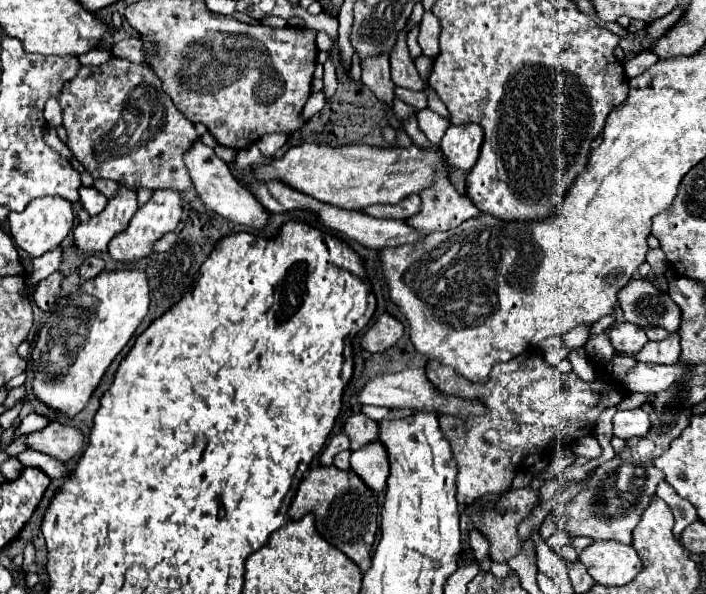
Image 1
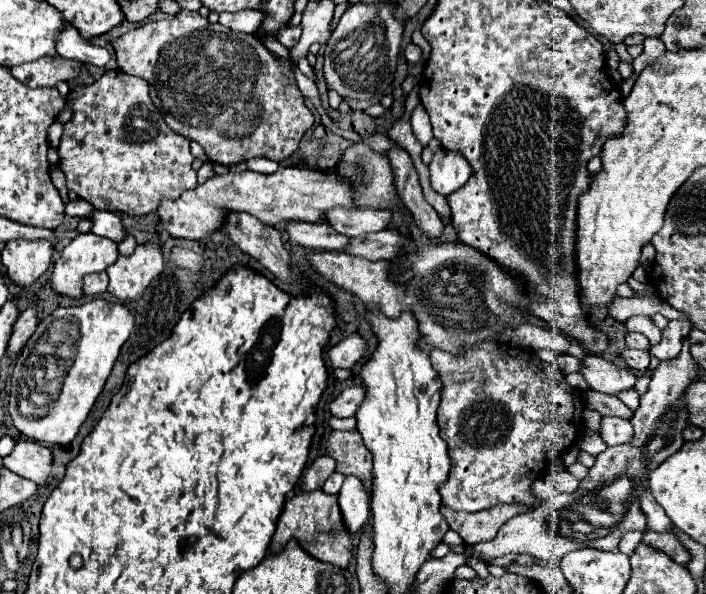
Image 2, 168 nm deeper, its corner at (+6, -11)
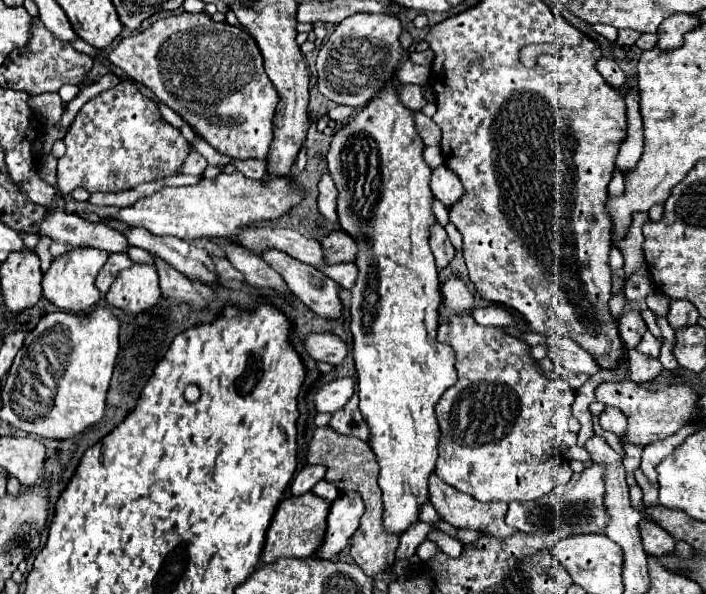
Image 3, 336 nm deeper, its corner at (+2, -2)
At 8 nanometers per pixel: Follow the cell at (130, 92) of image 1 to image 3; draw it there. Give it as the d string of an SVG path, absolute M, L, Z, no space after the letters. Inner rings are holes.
M119 83L117 87L103 91L101 95L87 101L83 109L77 113L63 141L67 145L67 151L57 165L57 183L63 195L71 193L77 187L87 189L89 193L97 193L97 191L113 193L113 191L133 189L139 183L165 179L173 175L175 169L181 167L183 159L189 155L189 143L181 135L181 131L169 125L161 117L159 107L131 83Z

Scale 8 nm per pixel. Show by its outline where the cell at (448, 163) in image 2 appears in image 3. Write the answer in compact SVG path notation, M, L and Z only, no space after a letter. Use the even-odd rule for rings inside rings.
M443 165L433 169L431 191L433 191L433 197L439 199L447 209L451 209L455 203L459 203L461 197L465 195L465 189L463 189L459 177L453 175L453 171Z

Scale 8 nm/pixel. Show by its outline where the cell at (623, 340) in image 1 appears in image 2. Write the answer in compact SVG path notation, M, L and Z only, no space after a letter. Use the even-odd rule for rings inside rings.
M625 348L625 350L621 352L621 360L623 360L629 368L633 368L633 370L637 370L637 372L645 372L647 366L649 366L649 352Z

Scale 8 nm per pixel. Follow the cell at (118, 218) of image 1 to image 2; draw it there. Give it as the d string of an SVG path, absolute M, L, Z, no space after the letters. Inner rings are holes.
M97 234L75 236L61 252L61 262L55 262L51 276L53 290L73 298L83 296L83 276L103 272L107 266L111 266L119 256L117 246L119 244L113 244L113 240L105 240Z

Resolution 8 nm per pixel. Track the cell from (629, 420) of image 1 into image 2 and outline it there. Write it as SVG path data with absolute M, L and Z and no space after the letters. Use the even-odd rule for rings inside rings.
M605 416L601 420L601 438L607 446L627 444L633 438L633 426L629 420L621 420L617 416Z

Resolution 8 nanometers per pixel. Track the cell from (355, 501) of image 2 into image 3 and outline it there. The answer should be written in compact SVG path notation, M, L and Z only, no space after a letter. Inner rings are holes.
M357 493L339 495L329 509L325 539L323 539L321 547L317 549L315 557L333 559L335 555L339 555L347 547L349 537L357 531L363 511L365 511L365 507Z

